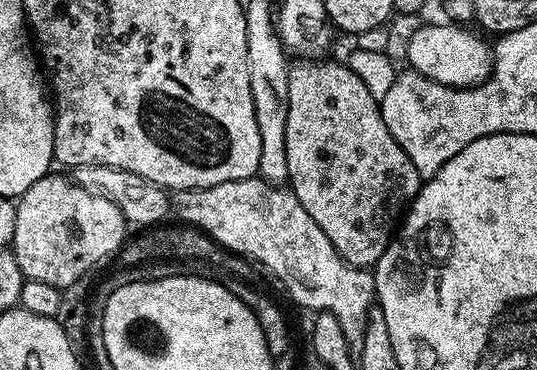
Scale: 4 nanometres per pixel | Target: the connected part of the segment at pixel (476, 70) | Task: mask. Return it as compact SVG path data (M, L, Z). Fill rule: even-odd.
M442 21L437 25L423 23L411 38L406 60L410 68L424 77L435 79L445 86L472 88L480 85L489 77L493 67L493 54L490 44L486 43L470 28L456 23Z

